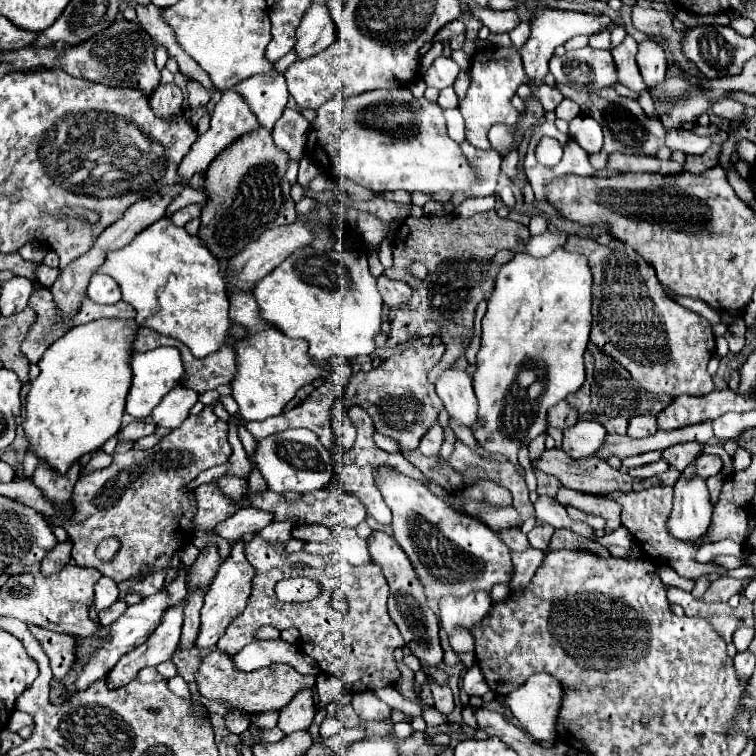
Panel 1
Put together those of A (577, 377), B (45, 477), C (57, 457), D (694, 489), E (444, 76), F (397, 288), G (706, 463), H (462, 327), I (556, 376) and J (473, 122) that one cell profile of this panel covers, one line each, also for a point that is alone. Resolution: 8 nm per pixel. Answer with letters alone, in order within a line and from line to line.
A I
B
C
D
E
F
G
H
J

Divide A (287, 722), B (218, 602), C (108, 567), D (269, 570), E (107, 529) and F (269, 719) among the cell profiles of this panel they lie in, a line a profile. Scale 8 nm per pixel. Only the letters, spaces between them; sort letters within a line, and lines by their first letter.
A
B
C E
D
F

